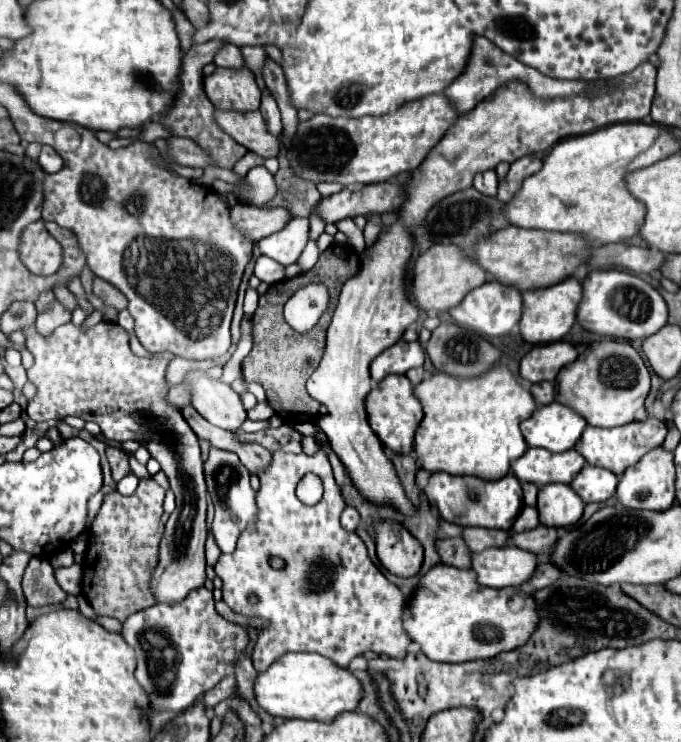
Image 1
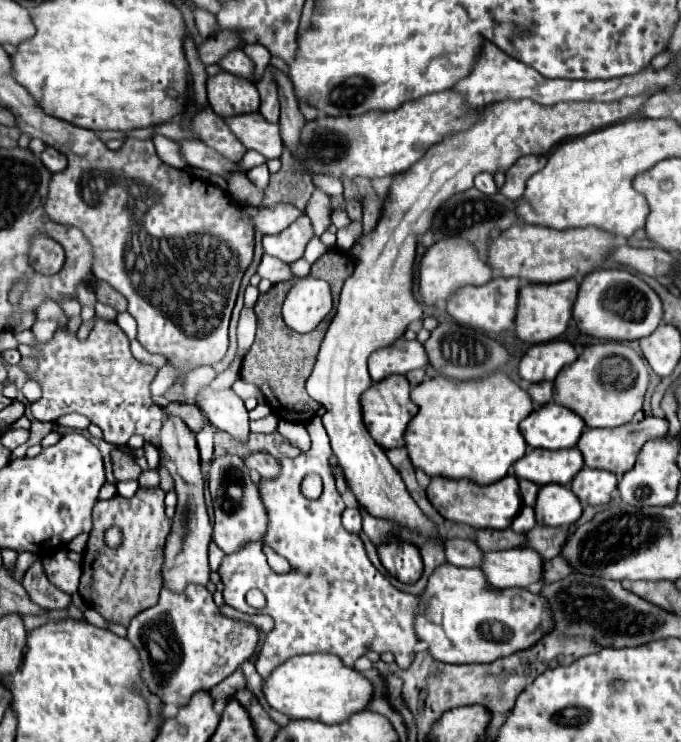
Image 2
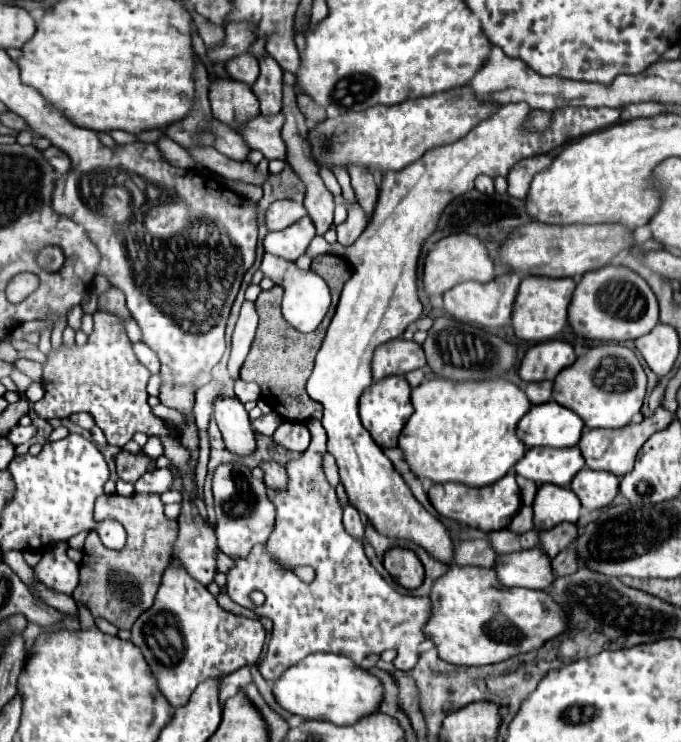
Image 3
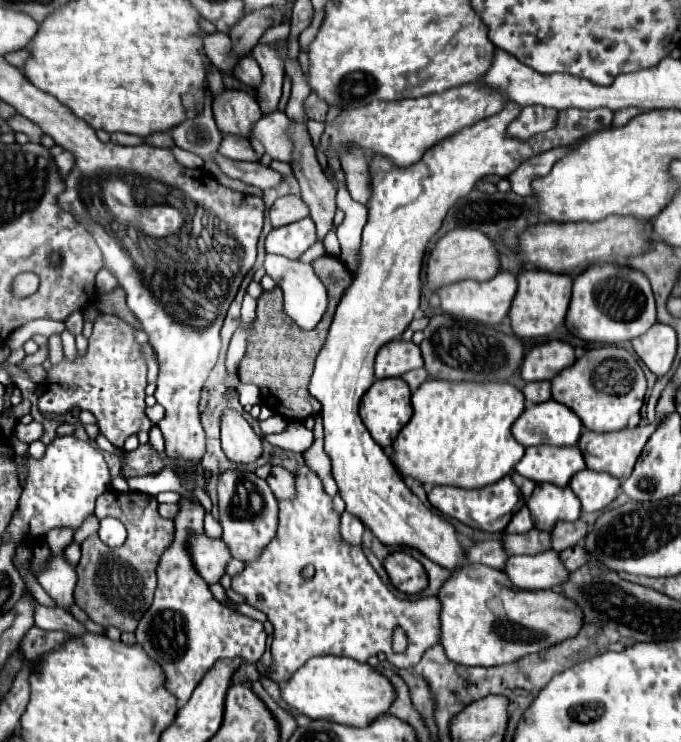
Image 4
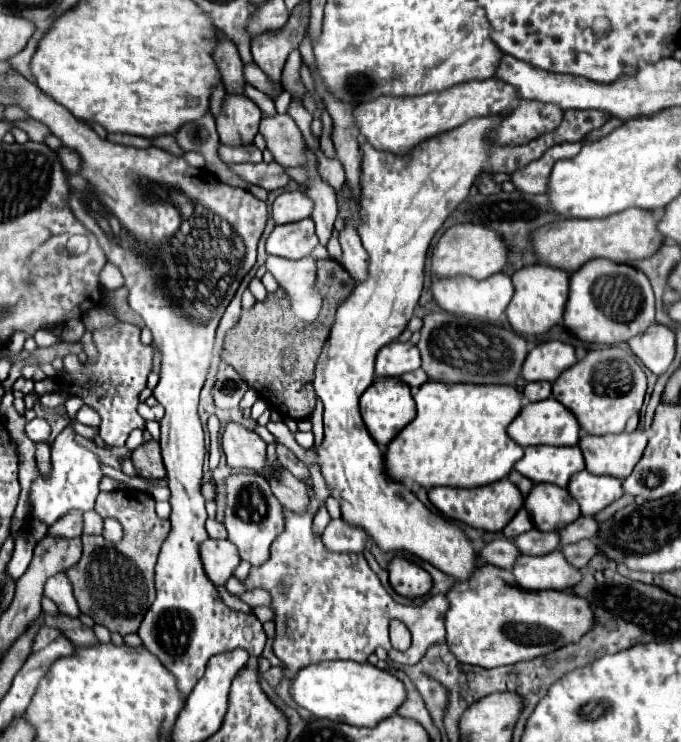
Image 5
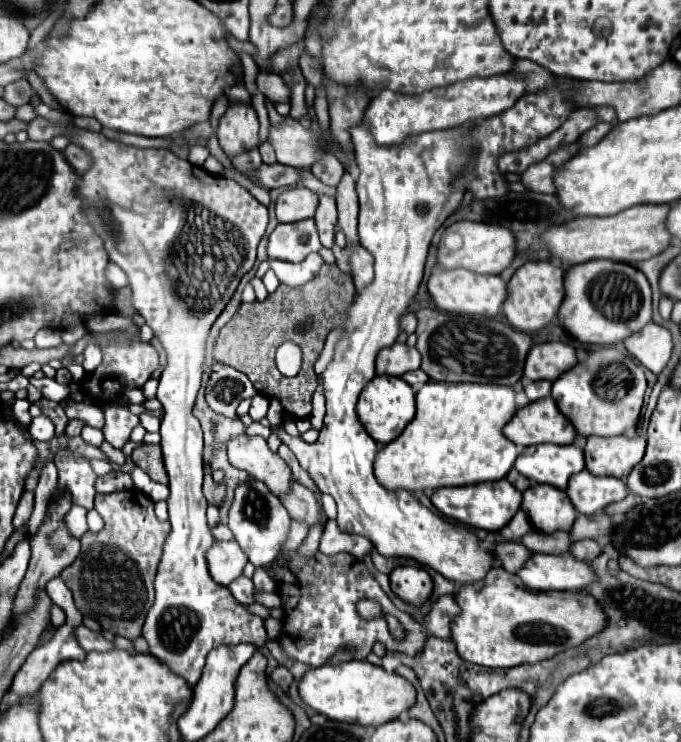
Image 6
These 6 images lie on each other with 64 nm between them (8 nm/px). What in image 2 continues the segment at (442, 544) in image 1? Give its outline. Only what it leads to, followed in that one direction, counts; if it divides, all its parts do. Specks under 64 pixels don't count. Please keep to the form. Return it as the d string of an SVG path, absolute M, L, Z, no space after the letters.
M452 538L444 542L446 548L446 560L454 566L480 566L484 552L480 550L480 546L474 540L460 540L460 538Z

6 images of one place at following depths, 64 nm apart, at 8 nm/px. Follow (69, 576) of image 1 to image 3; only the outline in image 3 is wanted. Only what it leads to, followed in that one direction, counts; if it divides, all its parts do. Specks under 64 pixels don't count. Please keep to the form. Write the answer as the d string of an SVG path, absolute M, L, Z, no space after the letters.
M56 542L42 554L42 560L34 566L38 582L60 594L72 594L78 584L78 564L68 560L66 550L68 542Z

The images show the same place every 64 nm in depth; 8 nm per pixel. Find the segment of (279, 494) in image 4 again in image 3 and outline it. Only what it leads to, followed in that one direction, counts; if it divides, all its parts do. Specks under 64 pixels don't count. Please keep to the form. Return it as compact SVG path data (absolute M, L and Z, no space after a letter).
M262 462L260 468L264 470L264 482L268 488L274 490L284 490L288 484L288 472L284 466L276 464L276 462Z

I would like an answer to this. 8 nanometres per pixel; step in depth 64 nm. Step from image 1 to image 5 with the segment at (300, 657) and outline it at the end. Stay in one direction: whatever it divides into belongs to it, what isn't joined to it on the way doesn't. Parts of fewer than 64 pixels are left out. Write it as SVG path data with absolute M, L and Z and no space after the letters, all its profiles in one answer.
M332 660L302 668L292 680L290 692L296 704L310 710L316 718L352 726L376 726L384 718L396 714L396 710L406 700L406 688L402 680L386 670L372 666L370 662L358 664L352 660Z

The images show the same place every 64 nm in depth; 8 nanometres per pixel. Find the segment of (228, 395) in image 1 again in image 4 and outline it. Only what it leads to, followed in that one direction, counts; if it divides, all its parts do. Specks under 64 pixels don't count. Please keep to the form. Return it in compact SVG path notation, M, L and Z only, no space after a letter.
M236 410L222 416L222 450L236 464L252 464L262 456L262 438Z

